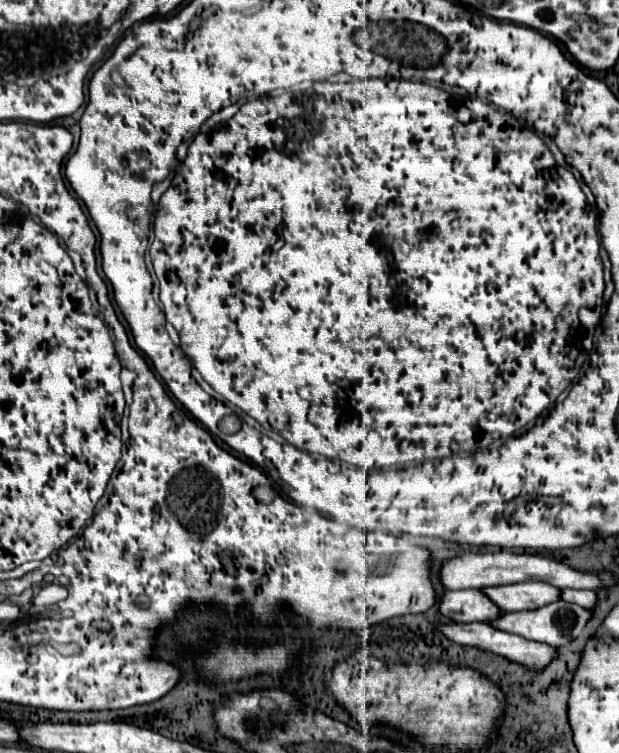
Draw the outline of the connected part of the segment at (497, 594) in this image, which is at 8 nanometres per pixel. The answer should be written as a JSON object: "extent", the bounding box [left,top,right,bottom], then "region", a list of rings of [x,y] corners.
{"extent":[483,582,561,612],"region":[[[519,582],[483,590],[503,612],[537,610],[561,598],[561,590],[543,582]]]}

